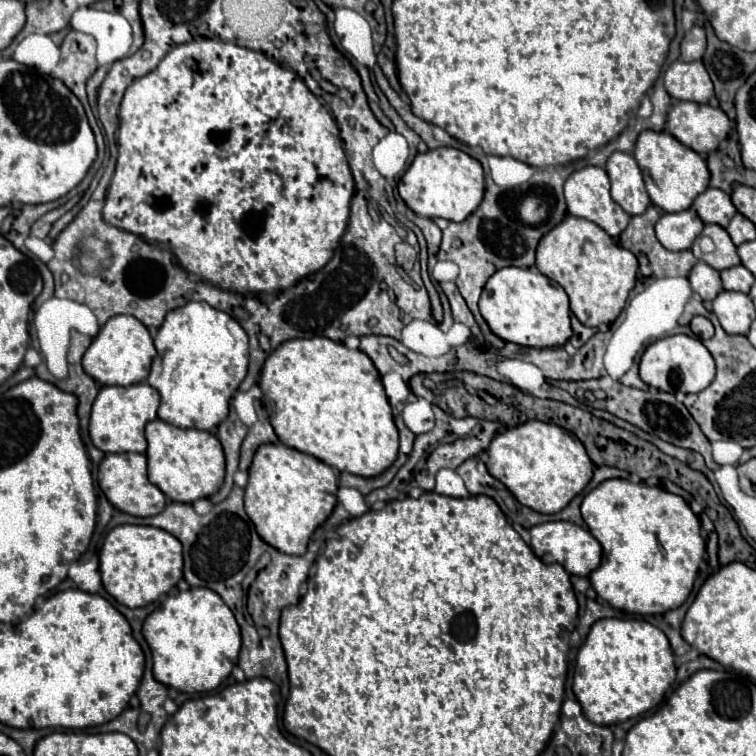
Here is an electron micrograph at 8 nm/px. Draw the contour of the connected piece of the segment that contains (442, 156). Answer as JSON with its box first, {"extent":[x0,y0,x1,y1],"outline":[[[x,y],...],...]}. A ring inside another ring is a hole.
{"extent":[397,147,485,221],"outline":[[[439,147],[427,153],[419,153],[411,167],[401,177],[397,191],[401,199],[407,203],[411,211],[429,219],[449,219],[449,221],[463,221],[477,205],[481,203],[485,191],[483,167],[477,159],[469,157],[467,153],[451,147]]]}

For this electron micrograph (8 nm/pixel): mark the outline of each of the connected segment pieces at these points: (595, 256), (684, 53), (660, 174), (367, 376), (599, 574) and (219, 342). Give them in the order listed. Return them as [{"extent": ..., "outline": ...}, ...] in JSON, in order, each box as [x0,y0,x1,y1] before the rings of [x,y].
[{"extent":[537,215,637,327],"outline":[[[567,215],[539,241],[537,269],[565,289],[571,301],[571,311],[587,327],[613,323],[623,311],[637,279],[635,255],[619,247],[599,225],[573,215]]]},{"extent":[681,27,707,61],"outline":[[[693,27],[681,43],[681,61],[701,61],[705,55],[705,47],[707,47],[707,39],[705,39],[705,31],[701,27]]]},{"extent":[633,131,709,213],"outline":[[[643,131],[637,139],[633,157],[643,173],[645,189],[651,197],[651,203],[665,213],[677,213],[689,209],[695,197],[709,187],[709,169],[705,159],[693,149],[679,143],[671,133]]]},{"extent":[259,337,399,477],"outline":[[[327,337],[285,341],[267,357],[259,387],[263,391],[263,405],[269,413],[269,421],[287,447],[307,453],[337,471],[359,477],[377,477],[397,459],[399,435],[393,423],[393,411],[381,375],[363,351],[351,351],[343,343],[335,343]]]},{"extent":[581,479,705,615],"outline":[[[607,479],[585,495],[581,515],[593,537],[603,547],[603,561],[589,575],[589,581],[601,599],[605,599],[613,609],[637,615],[657,615],[685,603],[705,555],[705,539],[697,515],[679,495],[667,493],[661,487],[631,483],[627,479]]]},{"extent":[147,301,249,431],"outline":[[[191,301],[167,313],[157,331],[155,349],[157,357],[147,383],[161,395],[157,417],[175,427],[203,431],[211,431],[225,421],[229,401],[245,379],[249,365],[247,333],[241,325],[205,301]]]}]

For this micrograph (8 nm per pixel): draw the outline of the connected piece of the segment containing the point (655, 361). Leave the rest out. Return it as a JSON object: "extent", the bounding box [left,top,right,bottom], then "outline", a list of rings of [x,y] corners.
{"extent":[639,335,715,393],"outline":[[[671,335],[671,337],[651,343],[645,349],[641,363],[639,363],[639,375],[647,385],[661,389],[661,391],[699,393],[713,381],[715,361],[699,339],[693,339],[689,335]]]}

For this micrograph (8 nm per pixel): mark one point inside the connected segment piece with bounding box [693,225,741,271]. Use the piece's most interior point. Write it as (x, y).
(725, 256)

